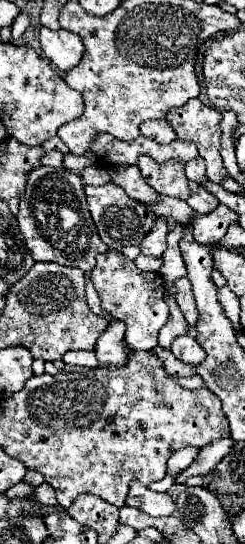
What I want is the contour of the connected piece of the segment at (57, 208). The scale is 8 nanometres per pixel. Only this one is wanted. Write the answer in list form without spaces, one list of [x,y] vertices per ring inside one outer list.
[[[41,166],[29,174],[27,190],[19,204],[17,222],[35,262],[57,262],[61,266],[75,266],[89,274],[95,256],[107,250],[87,210],[81,176],[65,168]]]

